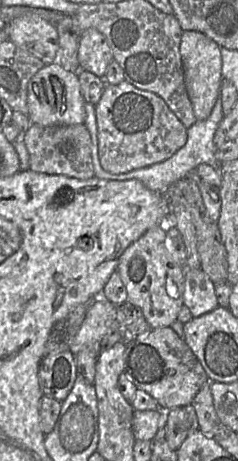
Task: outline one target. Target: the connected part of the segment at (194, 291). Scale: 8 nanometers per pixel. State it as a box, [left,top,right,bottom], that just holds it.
[184,269,218,318]

